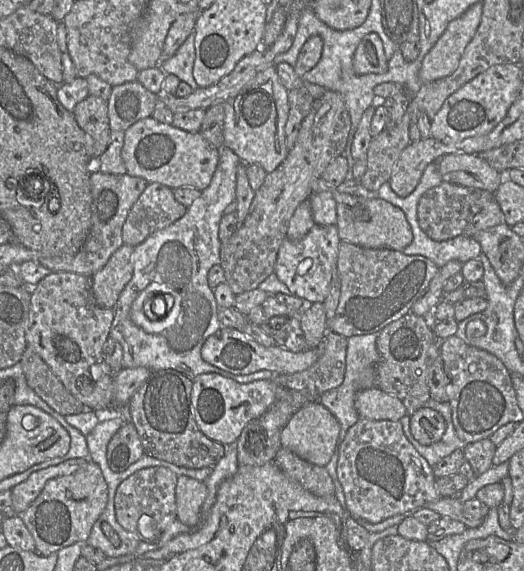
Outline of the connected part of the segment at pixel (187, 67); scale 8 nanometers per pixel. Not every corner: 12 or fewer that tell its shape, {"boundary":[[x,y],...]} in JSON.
{"boundary":[[195,31],[161,65],[195,91]]}

